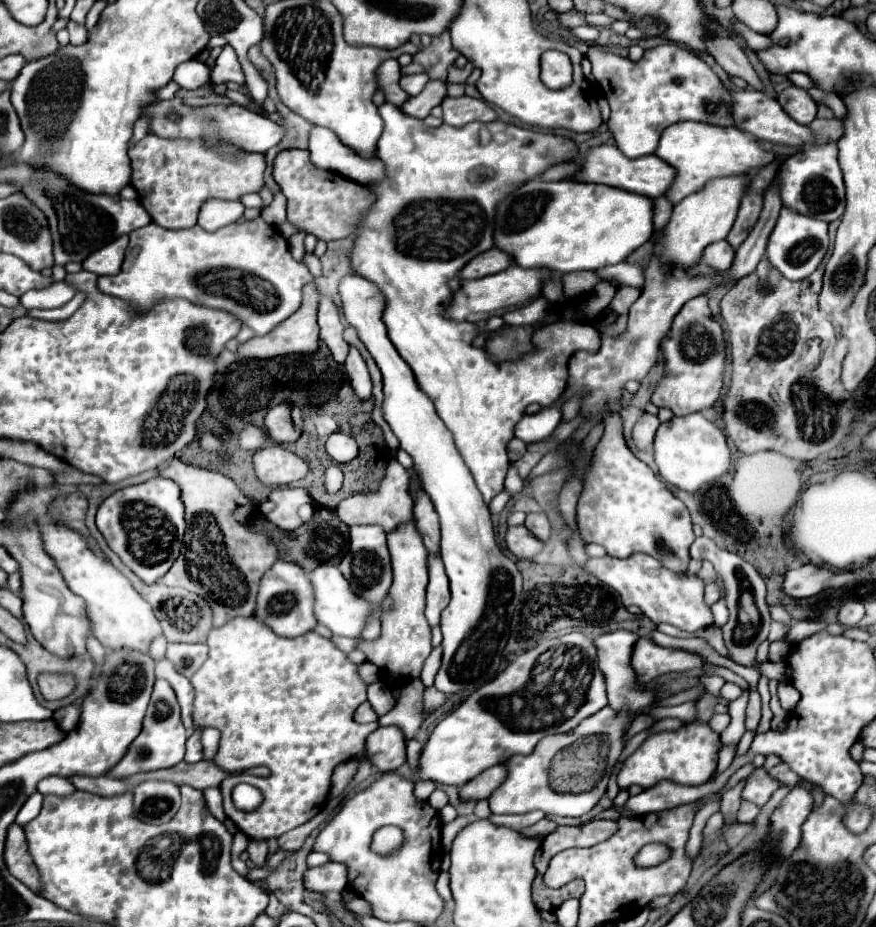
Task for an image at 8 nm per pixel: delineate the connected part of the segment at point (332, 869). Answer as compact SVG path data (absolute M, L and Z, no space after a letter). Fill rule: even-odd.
M327 863L305 873L305 885L319 893L341 893L347 887L347 865Z

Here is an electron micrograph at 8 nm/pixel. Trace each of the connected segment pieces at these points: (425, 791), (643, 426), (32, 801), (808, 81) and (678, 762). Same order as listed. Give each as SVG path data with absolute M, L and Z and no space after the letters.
M417 781L415 783L415 797L419 799L419 801L427 801L427 797L431 795L435 791L435 783L433 781Z
M645 413L645 415L637 421L637 425L635 425L635 429L633 429L635 443L637 443L641 449L651 449L657 427L659 427L659 417L657 417L657 415L651 415L651 413Z
M33 793L33 797L29 797L27 803L21 807L21 811L19 811L15 823L23 827L23 825L27 825L31 819L35 819L35 815L41 811L41 803L43 803L41 793Z
M792 72L788 74L788 78L794 85L806 90L814 86L812 79L802 72Z
M693 721L677 731L649 733L649 737L641 743L641 747L623 761L617 773L617 785L621 789L627 789L631 785L649 789L665 779L679 785L703 785L711 779L711 775L717 769L719 749L721 749L719 733L715 733L703 721Z

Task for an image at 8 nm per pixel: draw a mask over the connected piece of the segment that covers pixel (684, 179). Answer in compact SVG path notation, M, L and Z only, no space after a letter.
M679 121L669 125L659 139L655 155L675 169L673 185L665 193L673 205L679 203L683 197L699 191L713 177L753 173L773 161L773 153L767 151L763 143L749 133L737 127L715 127L697 121Z

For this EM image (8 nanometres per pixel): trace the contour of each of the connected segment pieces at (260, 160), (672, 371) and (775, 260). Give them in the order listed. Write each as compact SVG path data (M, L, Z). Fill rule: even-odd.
M145 135L137 145L129 147L129 159L133 167L131 185L139 191L143 207L149 211L151 219L167 229L187 229L197 223L199 207L205 199L217 197L227 201L237 201L245 193L257 193L263 187L265 157L259 153L243 153L233 147L217 147L201 141L165 141L153 135Z
M699 295L681 307L677 317L673 319L671 335L667 335L661 341L661 349L663 349L663 357L665 357L665 375L659 381L659 387L655 389L655 393L651 395L651 401L657 407L669 407L675 415L689 415L693 411L711 407L719 399L719 391L723 385L723 371L725 371L725 365L723 365L725 363L725 341L721 335L723 335L723 331L711 331L711 311L707 305L707 295ZM697 325L701 329L691 331Z
M783 207L777 225L769 237L765 255L771 261L771 265L775 265L789 281L801 281L807 279L817 269L817 265L823 261L827 253L827 247L829 247L829 237L825 221L817 221L813 217L793 213L791 209Z

